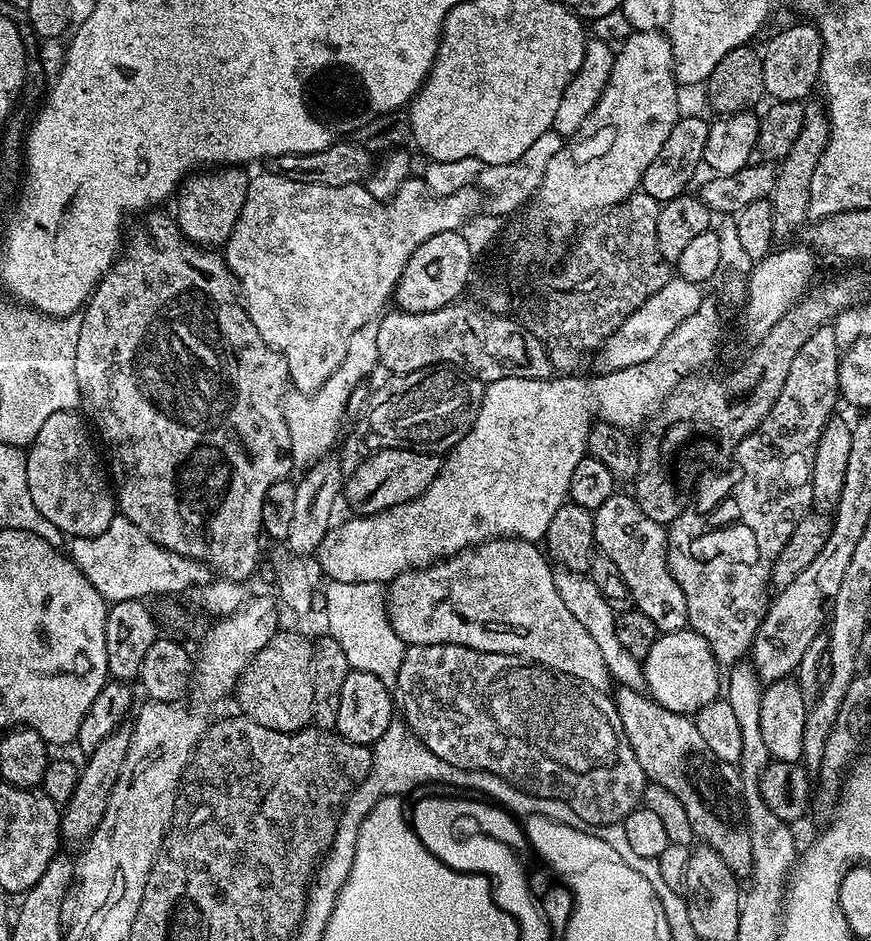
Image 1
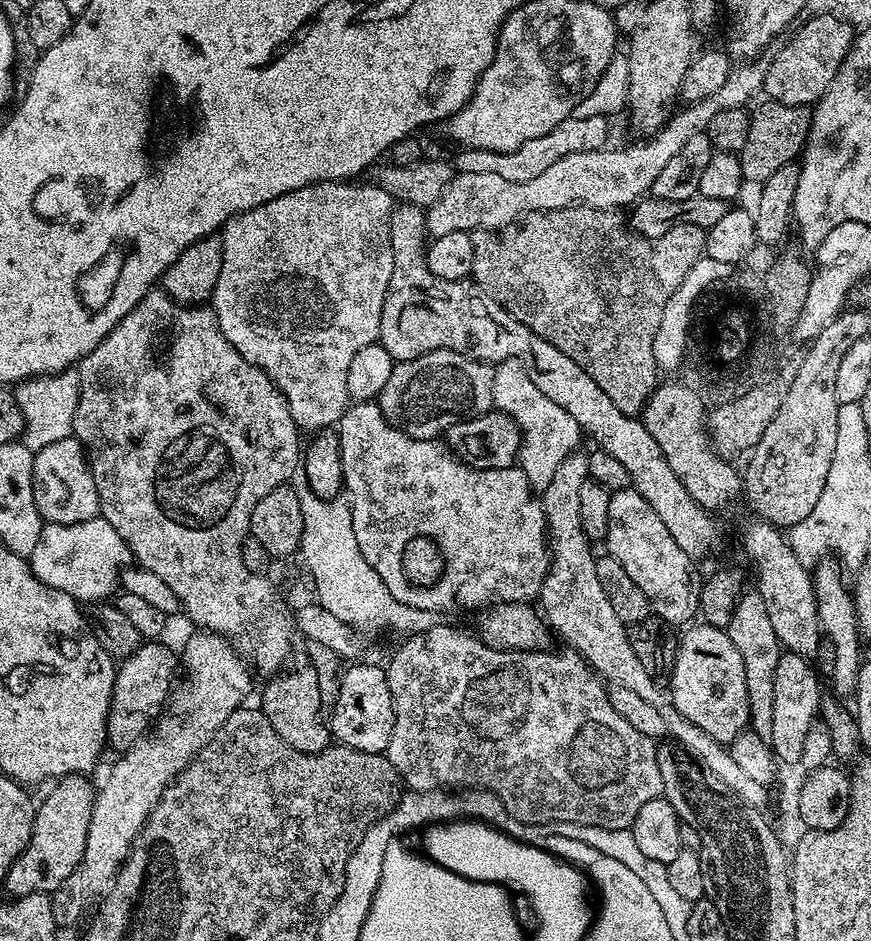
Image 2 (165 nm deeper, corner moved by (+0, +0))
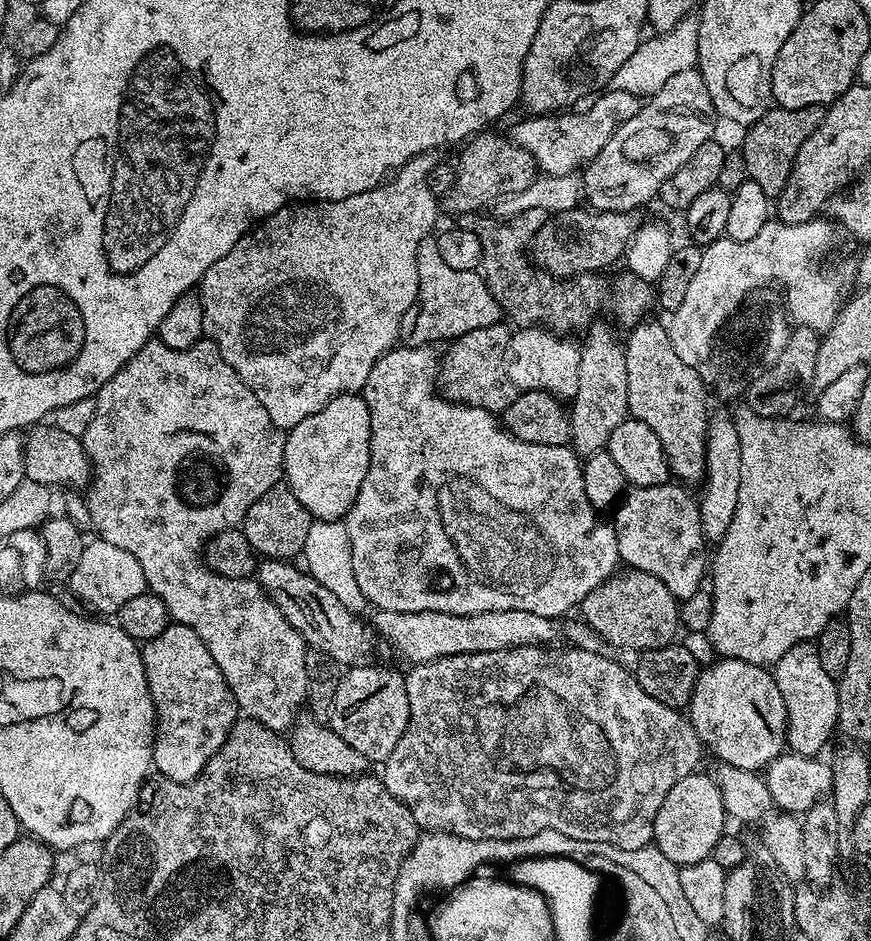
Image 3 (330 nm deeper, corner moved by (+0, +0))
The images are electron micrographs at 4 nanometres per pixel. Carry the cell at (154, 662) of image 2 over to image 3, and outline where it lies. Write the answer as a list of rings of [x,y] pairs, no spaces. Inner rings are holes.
[[[169,623],[158,638],[147,641],[143,645],[144,669],[146,682],[150,686],[150,698],[156,707],[156,741],[152,747],[152,768],[163,779],[173,780],[179,784],[188,784],[197,780],[204,772],[206,762],[218,754],[218,750],[228,741],[230,730],[238,719],[236,699],[230,686],[224,680],[222,670],[218,670],[218,662],[210,658],[210,650],[185,624]]]

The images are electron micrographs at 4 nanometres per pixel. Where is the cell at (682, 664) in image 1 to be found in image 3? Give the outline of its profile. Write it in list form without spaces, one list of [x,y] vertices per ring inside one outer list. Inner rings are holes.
[[[723,658],[716,662],[705,667],[696,680],[687,719],[692,721],[701,745],[707,751],[709,748],[719,763],[759,773],[786,748],[788,715],[782,690],[778,690],[775,675],[767,667]]]

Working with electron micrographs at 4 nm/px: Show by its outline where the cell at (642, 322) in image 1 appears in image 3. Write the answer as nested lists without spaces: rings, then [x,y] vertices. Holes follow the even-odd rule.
[[[769,218],[757,236],[747,242],[721,238],[707,245],[699,269],[687,287],[682,306],[670,314],[669,320],[672,321],[666,324],[670,343],[678,357],[690,366],[701,360],[716,326],[735,308],[744,292],[764,283],[764,280],[786,282],[789,293],[794,296],[796,318],[827,332],[846,297],[853,291],[854,268],[853,265],[851,268],[848,264],[835,264],[828,260],[836,244],[837,229],[825,220],[817,218],[804,224],[784,224],[781,220]]]

